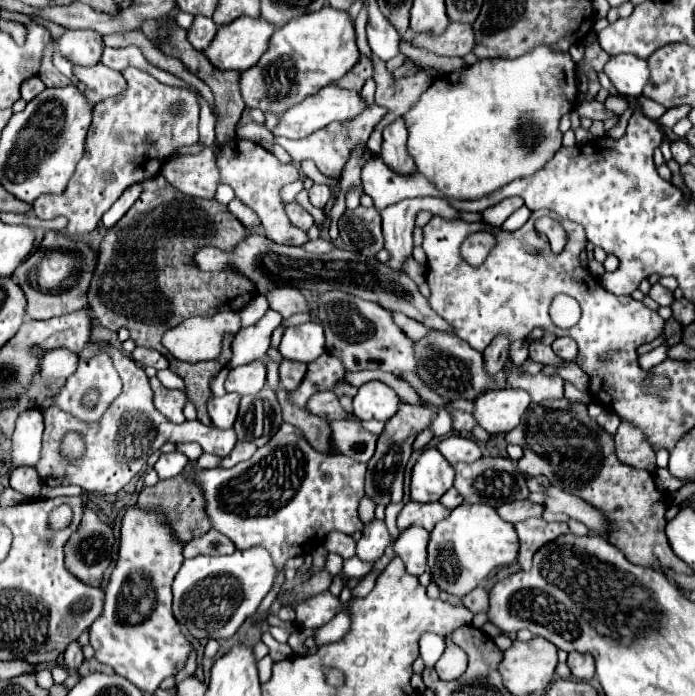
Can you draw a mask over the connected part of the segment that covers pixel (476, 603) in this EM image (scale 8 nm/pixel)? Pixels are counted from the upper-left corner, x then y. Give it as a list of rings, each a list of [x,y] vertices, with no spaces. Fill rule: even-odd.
[[[477,587],[463,599],[463,605],[471,613],[487,613],[489,611],[489,595],[483,587]]]

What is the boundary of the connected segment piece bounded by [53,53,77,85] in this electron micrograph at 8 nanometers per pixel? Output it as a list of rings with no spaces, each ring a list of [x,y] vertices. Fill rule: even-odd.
[[[55,53],[55,55],[53,55],[53,63],[55,63],[55,67],[57,67],[67,79],[71,79],[71,81],[77,85],[77,79],[75,79],[75,75],[73,75],[73,65],[71,65],[67,59],[63,59],[59,53]]]

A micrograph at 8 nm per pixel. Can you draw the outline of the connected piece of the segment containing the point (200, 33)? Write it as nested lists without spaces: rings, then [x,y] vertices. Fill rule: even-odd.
[[[199,15],[199,17],[195,17],[191,29],[187,31],[187,39],[197,51],[205,51],[211,45],[211,41],[215,39],[217,29],[219,27],[213,23],[211,17],[201,17]]]

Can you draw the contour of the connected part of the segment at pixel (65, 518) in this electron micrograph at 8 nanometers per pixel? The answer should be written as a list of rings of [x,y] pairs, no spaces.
[[[61,505],[61,507],[53,509],[51,515],[49,515],[49,523],[51,523],[53,529],[67,527],[71,523],[71,509],[67,505]]]

